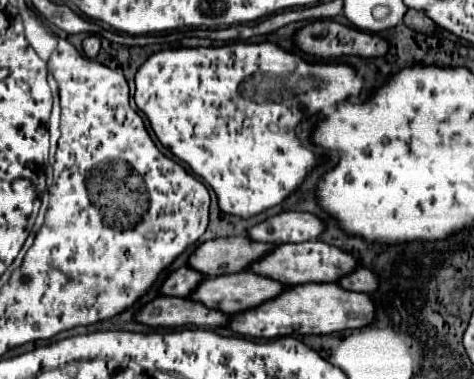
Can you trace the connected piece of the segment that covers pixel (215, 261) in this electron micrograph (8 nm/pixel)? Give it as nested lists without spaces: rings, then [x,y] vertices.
[[[218,237],[198,245],[190,257],[188,267],[200,271],[204,277],[218,277],[246,269],[254,259],[260,259],[274,245],[256,243],[248,237]]]

